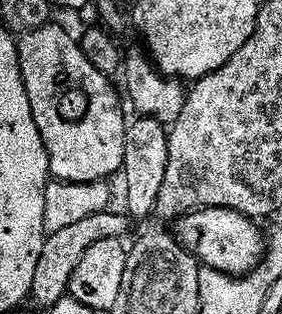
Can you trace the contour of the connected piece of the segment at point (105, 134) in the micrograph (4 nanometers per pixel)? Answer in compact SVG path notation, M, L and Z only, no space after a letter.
M53 23L46 24L40 29L34 29L22 36L19 41L19 64L21 67L21 78L25 81L25 90L29 96L31 103L31 111L35 123L41 132L41 138L45 144L45 151L49 155L49 172L56 180L59 181L74 181L75 183L87 183L88 181L105 181L109 179L112 173L115 175L122 172L122 165L124 163L124 145L125 145L125 132L127 128L127 120L121 114L121 109L117 106L117 93L109 86L111 83L110 78L101 74L92 66L88 61L87 55L81 50L80 44L69 33L64 33L61 29L56 29Z

